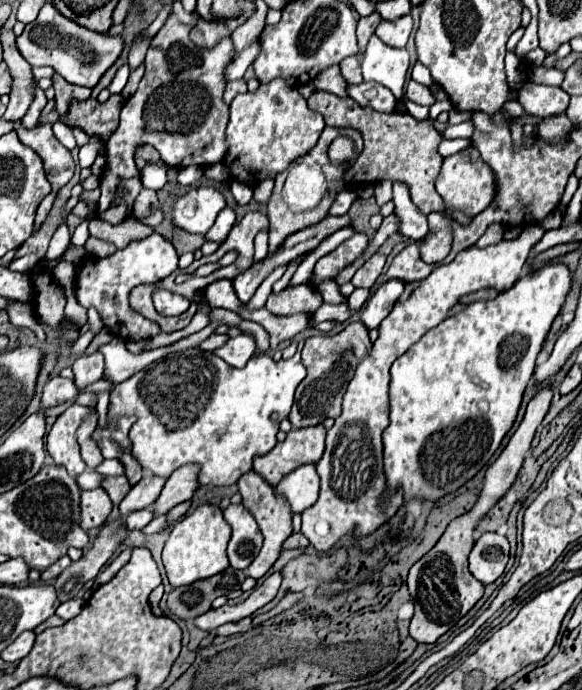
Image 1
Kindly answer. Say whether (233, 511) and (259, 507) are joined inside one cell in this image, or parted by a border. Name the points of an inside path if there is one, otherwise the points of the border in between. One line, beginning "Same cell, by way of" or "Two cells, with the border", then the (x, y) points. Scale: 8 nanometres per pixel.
Two cells, with the border (243, 503), (246, 509), (254, 516), (263, 535), (263, 545), (259, 555), (245, 570)

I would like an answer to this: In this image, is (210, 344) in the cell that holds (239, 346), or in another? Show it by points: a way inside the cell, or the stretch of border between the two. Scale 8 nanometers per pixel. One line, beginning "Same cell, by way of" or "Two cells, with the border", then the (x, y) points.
Two cells, with the border (214, 352), (215, 350), (218, 350), (222, 345), (224, 345), (224, 343), (228, 341), (229, 338)

